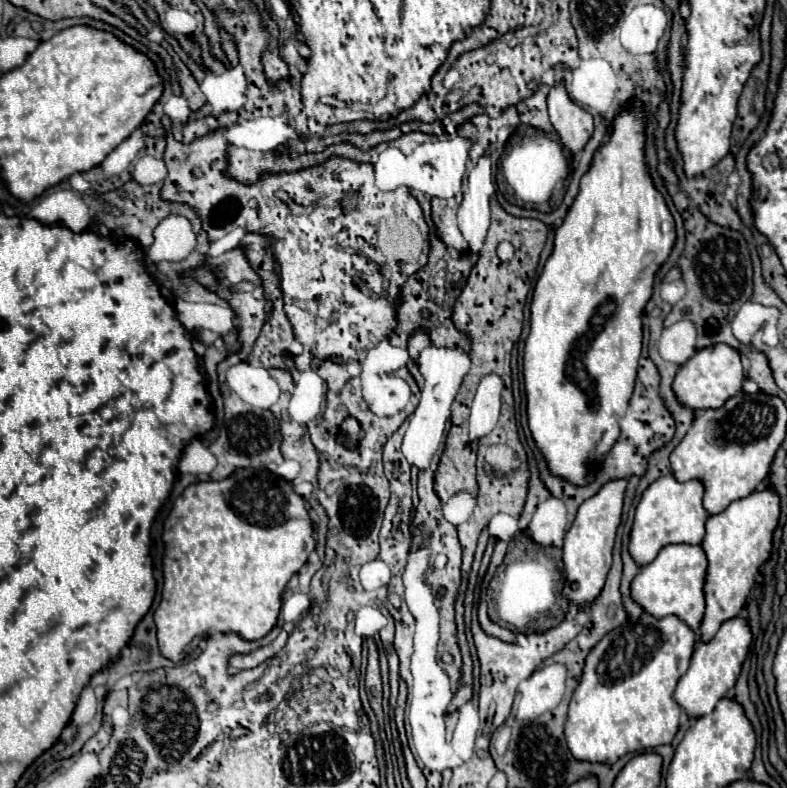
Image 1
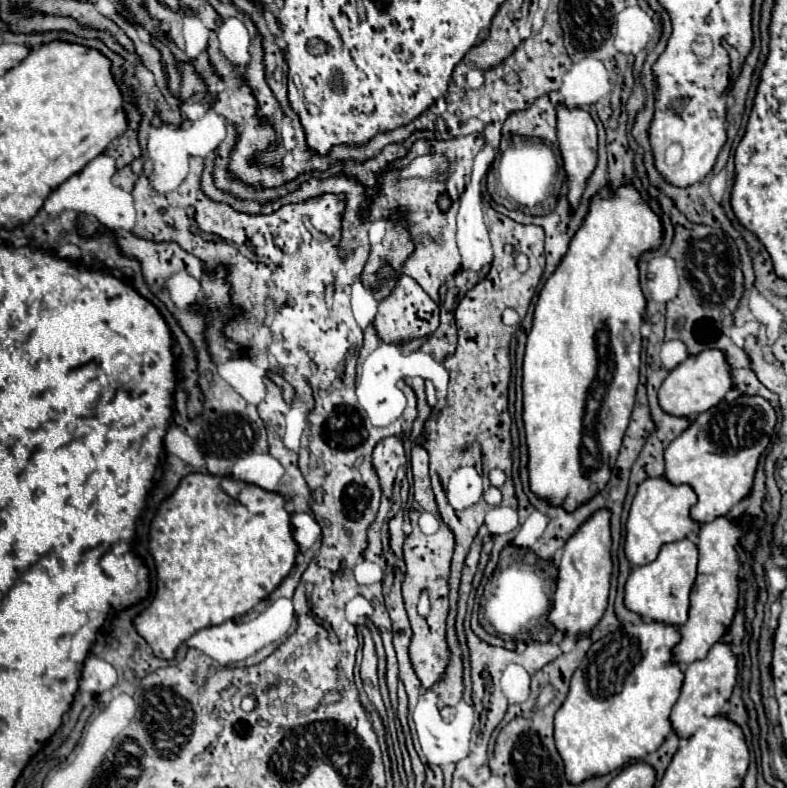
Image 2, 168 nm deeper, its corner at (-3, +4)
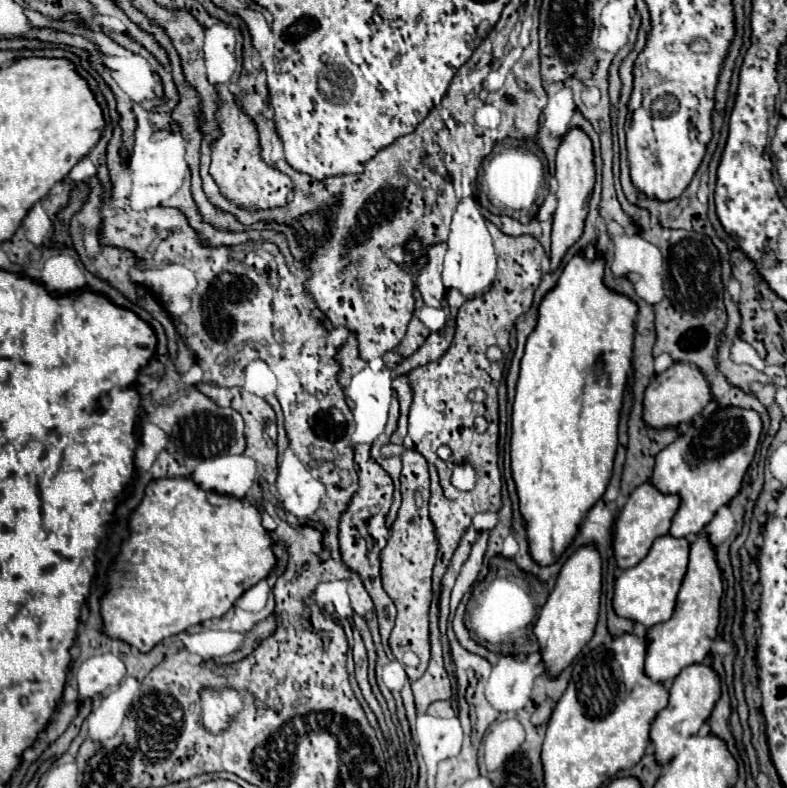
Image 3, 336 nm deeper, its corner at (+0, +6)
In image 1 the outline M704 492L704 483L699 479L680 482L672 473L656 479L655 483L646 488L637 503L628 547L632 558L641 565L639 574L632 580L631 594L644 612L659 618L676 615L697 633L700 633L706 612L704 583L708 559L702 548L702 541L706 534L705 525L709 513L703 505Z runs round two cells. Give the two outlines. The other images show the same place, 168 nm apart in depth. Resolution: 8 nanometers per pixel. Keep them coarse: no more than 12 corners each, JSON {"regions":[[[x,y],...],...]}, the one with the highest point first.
{"regions":[[[672,473],[635,508],[629,553],[641,567],[666,545],[702,544],[704,483]],[[666,545],[632,580],[644,612],[700,633],[708,559]]]}

